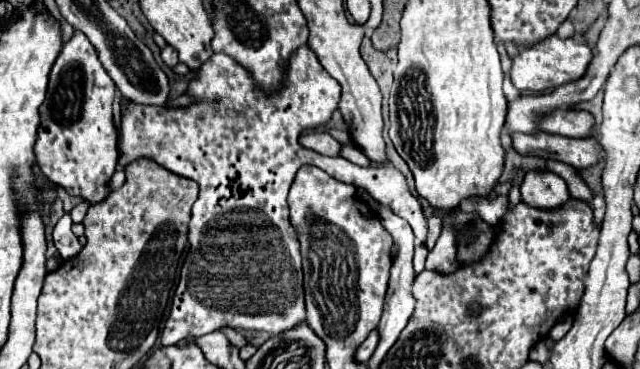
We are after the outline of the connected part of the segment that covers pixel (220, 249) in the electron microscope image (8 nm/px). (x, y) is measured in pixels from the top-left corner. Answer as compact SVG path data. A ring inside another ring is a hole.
M301 46L289 58L289 76L281 94L269 96L259 94L243 66L239 66L227 54L213 54L189 82L187 92L193 102L179 108L141 106L129 104L121 118L121 140L119 140L119 164L125 166L135 158L149 156L159 166L187 176L199 184L199 198L193 204L193 216L189 224L189 254L181 268L179 286L175 290L171 314L161 332L161 344L171 346L183 338L199 338L217 328L243 328L243 330L265 330L269 334L281 334L299 322L305 322L303 304L303 272L297 234L289 222L287 192L303 164L313 164L325 170L329 176L365 188L379 204L391 208L397 216L405 218L415 234L415 246L427 242L427 216L417 196L411 194L405 176L395 166L357 166L345 158L329 158L309 148L299 146L299 134L305 128L317 128L331 120L339 106L341 86L323 70L321 62L309 50Z

